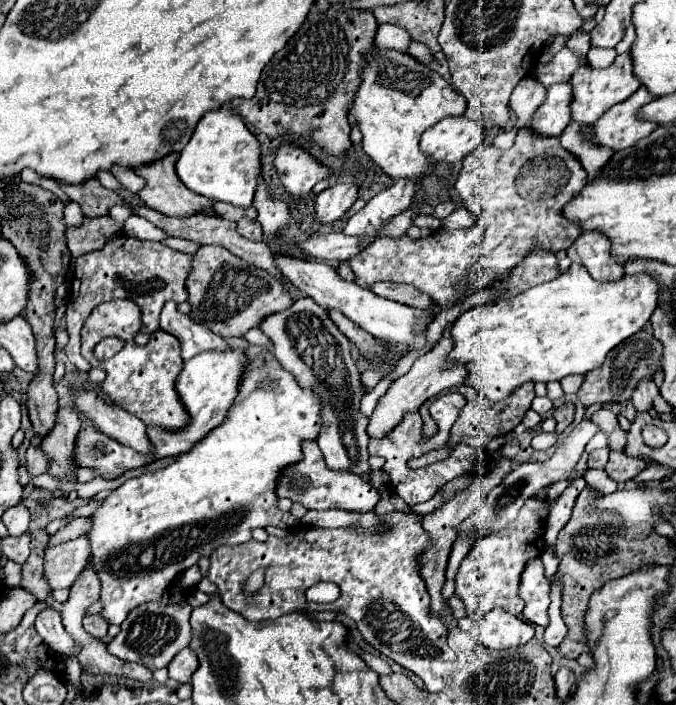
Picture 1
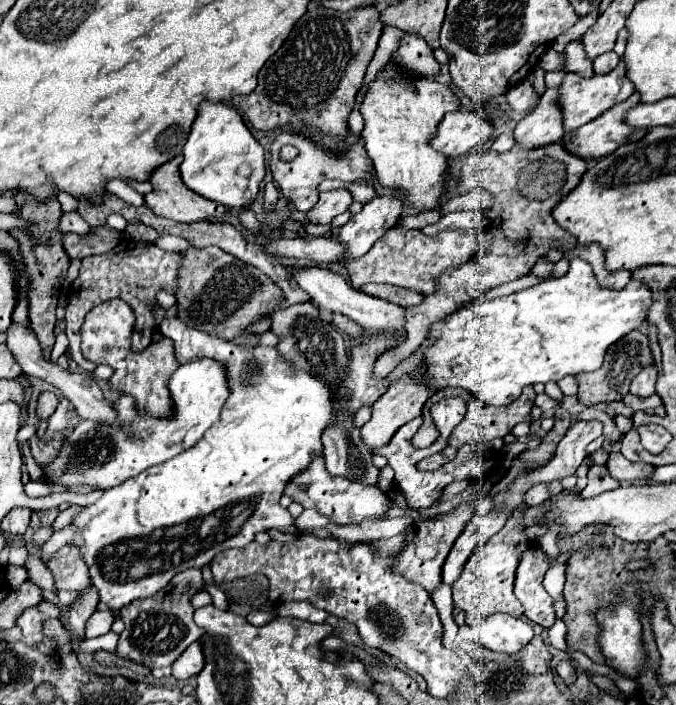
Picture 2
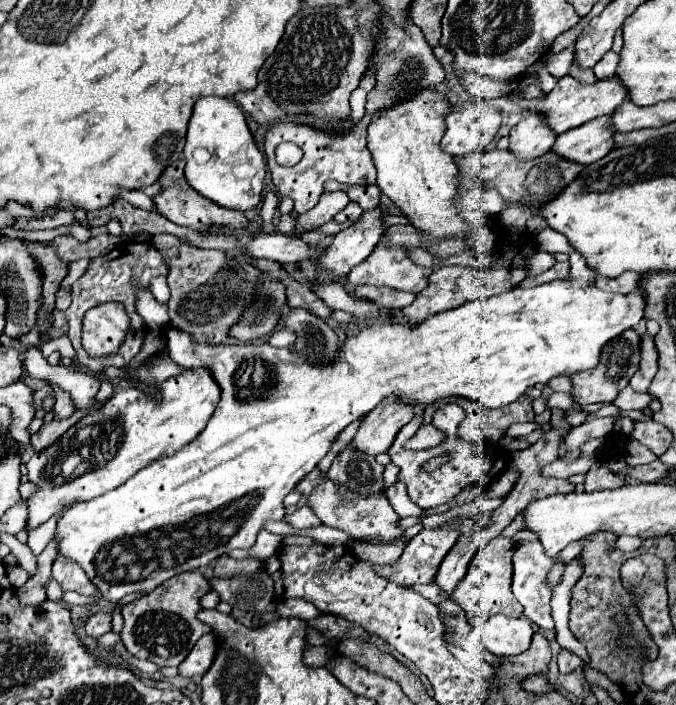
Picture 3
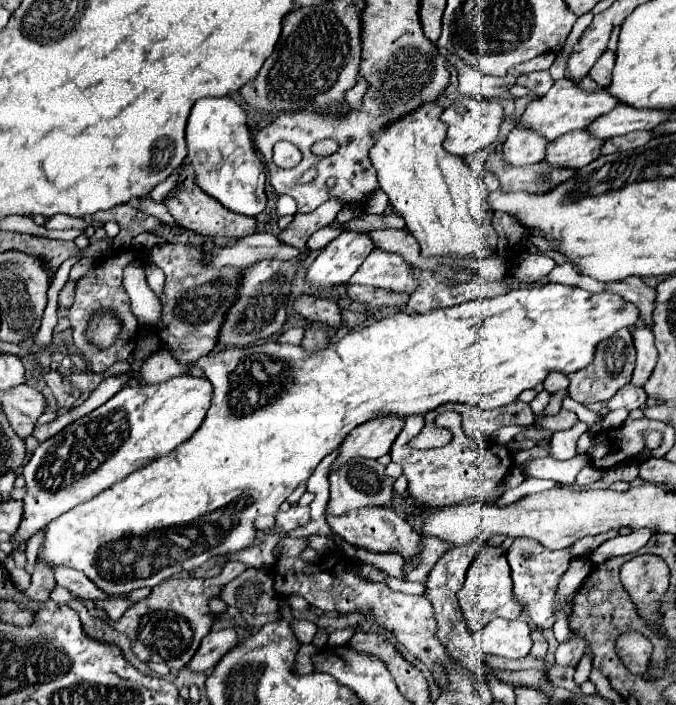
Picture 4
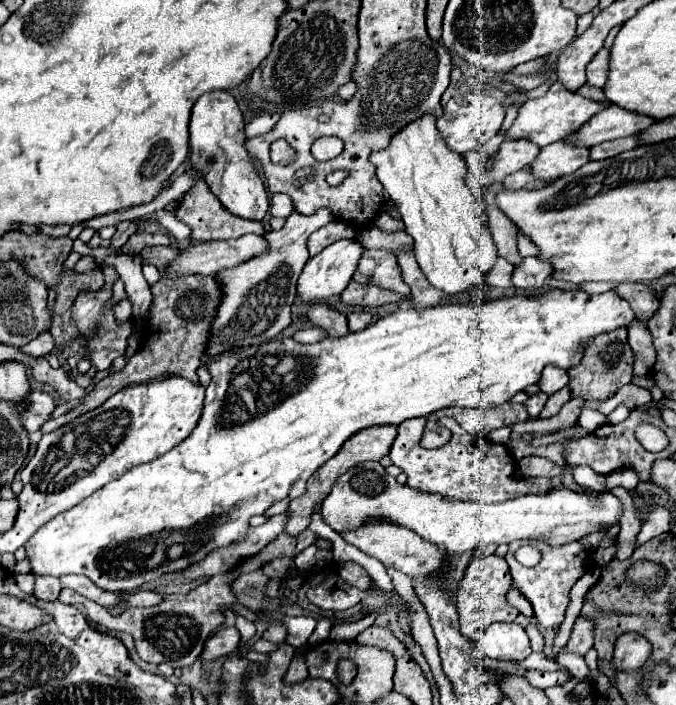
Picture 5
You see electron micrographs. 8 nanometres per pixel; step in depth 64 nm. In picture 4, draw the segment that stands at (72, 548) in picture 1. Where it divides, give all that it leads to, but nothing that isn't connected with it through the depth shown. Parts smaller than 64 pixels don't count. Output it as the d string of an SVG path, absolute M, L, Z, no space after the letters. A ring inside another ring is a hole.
M60 566L54 568L54 578L58 586L64 586L66 590L70 590L72 594L80 596L80 598L90 598L90 600L106 600L106 594L100 592L100 588L94 586L94 582L90 582L82 572L68 568L68 566Z

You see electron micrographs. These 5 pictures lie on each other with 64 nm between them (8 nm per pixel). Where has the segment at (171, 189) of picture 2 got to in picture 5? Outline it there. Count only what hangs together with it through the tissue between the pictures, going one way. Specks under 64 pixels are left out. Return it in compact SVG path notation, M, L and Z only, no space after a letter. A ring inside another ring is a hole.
M194 178L194 186L178 200L178 206L174 210L174 216L184 222L186 226L192 228L192 238L200 240L200 242L208 242L208 240L226 240L226 238L240 238L248 232L252 234L264 234L264 226L262 222L256 220L244 220L238 218L234 214L230 214L220 202L218 198L206 188L206 184L200 178Z

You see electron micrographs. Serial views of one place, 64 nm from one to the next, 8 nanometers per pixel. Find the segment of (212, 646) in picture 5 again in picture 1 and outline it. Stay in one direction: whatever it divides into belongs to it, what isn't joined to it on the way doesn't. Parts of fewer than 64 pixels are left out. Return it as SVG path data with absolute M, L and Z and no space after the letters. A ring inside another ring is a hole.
M184 648L174 656L174 660L168 666L168 676L180 684L188 684L194 668L198 666L198 658L194 658L194 652Z

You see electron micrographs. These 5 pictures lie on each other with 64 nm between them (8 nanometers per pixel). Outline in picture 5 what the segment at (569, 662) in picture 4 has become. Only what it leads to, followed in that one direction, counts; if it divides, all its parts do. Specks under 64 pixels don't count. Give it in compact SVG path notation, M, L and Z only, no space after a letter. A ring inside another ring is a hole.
M578 616L576 624L572 628L572 636L570 636L568 644L560 652L576 652L576 654L584 656L592 648L592 644L594 644L592 630L594 630L594 622L588 620L588 618Z

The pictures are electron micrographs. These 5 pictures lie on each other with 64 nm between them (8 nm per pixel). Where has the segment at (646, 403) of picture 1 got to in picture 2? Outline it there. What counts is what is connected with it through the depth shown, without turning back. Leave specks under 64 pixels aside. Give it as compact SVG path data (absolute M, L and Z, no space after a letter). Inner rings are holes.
M652 364L652 366L648 366L642 374L638 374L638 376L632 380L630 392L632 392L634 396L638 396L638 398L648 398L648 396L656 394L654 384L656 384L656 366Z

